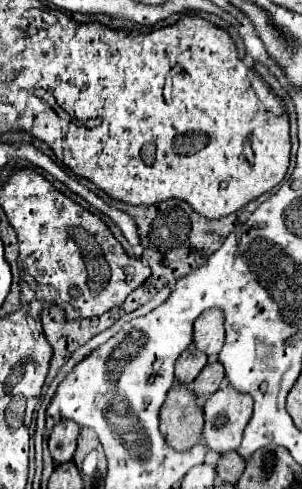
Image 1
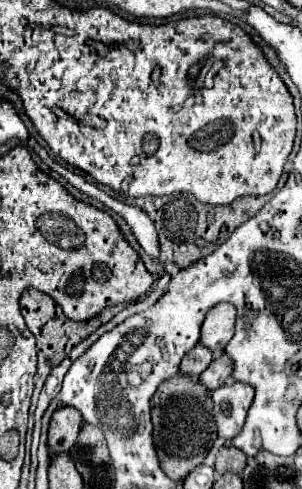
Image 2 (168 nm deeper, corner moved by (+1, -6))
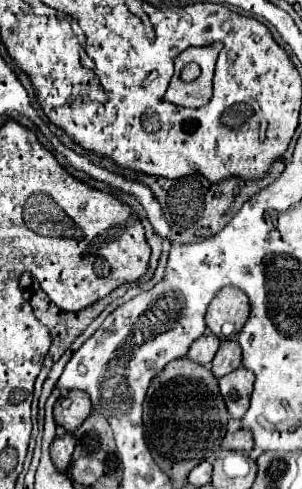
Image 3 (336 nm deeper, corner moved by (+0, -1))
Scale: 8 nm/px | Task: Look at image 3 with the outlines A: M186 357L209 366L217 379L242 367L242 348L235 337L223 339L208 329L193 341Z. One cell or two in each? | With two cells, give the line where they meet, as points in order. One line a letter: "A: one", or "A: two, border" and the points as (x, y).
A: two, border (223, 339), (216, 352), (209, 365)

